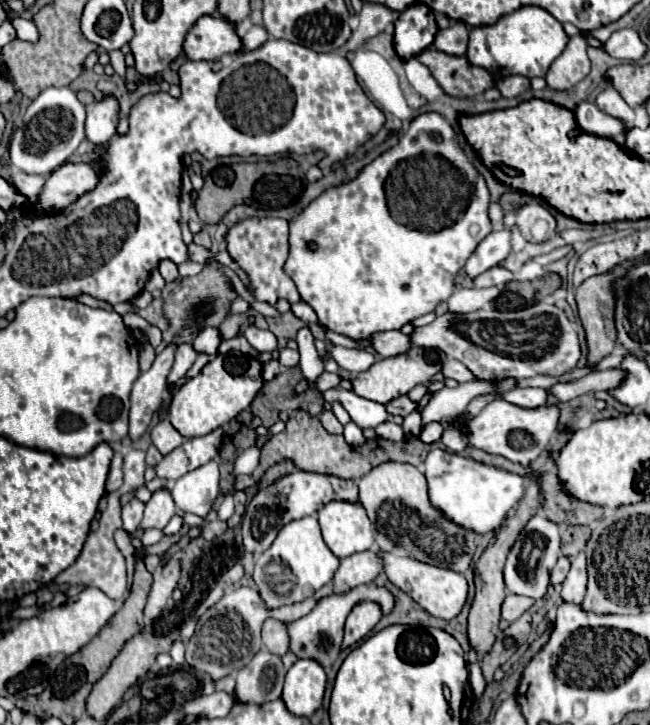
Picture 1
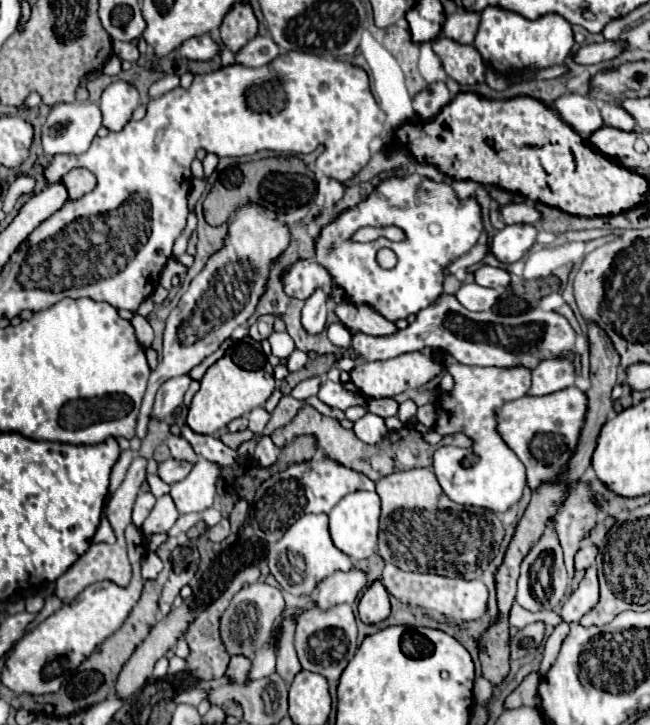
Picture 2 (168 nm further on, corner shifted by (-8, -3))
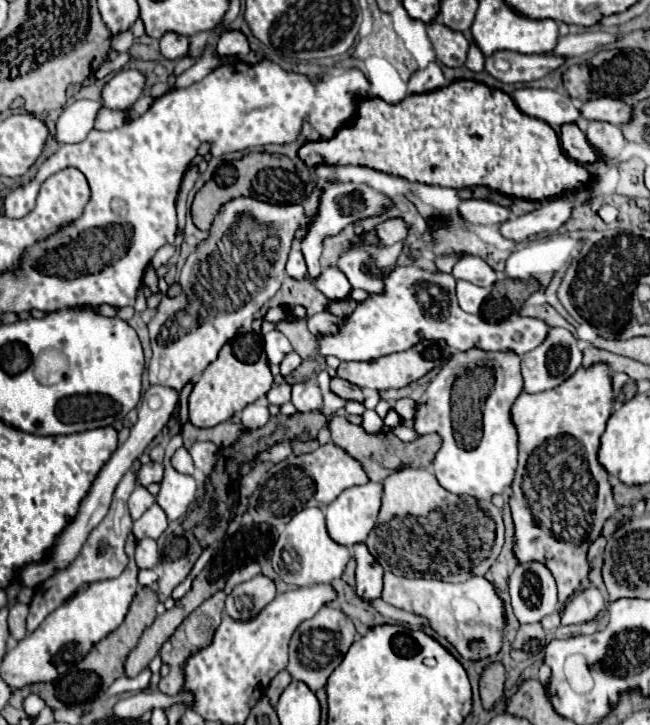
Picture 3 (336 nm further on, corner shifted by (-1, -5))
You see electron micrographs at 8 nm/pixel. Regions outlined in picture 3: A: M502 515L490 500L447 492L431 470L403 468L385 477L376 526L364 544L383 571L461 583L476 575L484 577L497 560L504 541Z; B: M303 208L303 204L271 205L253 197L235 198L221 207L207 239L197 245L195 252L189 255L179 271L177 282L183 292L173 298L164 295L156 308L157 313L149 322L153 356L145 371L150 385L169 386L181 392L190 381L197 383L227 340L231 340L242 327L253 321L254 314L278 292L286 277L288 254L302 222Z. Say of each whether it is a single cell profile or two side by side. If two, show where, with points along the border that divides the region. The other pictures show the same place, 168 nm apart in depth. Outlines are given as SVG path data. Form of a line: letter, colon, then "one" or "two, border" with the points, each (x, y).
A: one
B: one

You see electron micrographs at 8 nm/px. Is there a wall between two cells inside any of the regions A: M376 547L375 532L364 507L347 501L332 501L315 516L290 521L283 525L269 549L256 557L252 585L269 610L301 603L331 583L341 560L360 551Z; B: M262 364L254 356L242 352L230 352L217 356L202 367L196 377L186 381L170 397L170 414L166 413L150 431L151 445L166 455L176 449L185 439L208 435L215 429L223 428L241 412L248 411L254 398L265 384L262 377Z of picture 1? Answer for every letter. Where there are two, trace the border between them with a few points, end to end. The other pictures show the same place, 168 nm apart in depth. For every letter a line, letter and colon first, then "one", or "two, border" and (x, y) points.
A: two, border (316, 515), (323, 542), (340, 560)
B: two, border (164, 416), (174, 427), (185, 438)

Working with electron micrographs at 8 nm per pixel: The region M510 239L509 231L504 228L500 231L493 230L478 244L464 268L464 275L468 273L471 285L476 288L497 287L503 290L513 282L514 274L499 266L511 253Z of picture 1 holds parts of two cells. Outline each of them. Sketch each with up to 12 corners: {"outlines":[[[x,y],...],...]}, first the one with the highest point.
{"outlines":[[[506,228],[493,230],[465,263],[473,281],[511,253]],[[494,266],[471,281],[476,288],[506,289],[514,274]]]}

